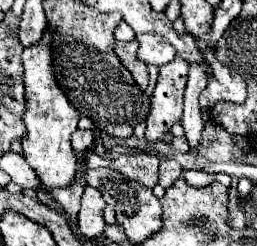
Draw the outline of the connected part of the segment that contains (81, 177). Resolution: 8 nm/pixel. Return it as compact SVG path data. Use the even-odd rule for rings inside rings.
M86 171L77 172L74 177L74 185L64 189L64 191L52 191L52 195L56 195L56 201L62 205L62 209L66 211L68 219L78 223L78 213L80 213L80 197L84 193L86 187Z

